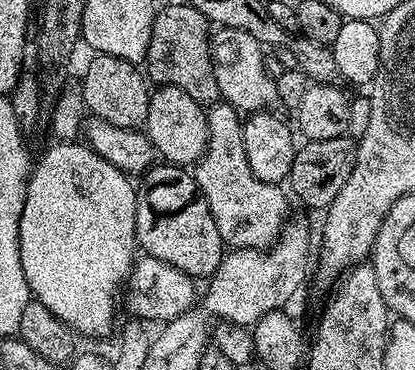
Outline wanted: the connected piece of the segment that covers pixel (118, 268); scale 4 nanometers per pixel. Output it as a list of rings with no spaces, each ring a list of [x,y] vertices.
[[[58,141],[42,156],[37,156],[29,179],[26,180],[26,196],[22,202],[20,225],[18,226],[18,252],[24,277],[30,286],[30,294],[37,302],[44,304],[60,321],[64,321],[71,331],[82,335],[106,335],[114,323],[114,298],[119,298],[124,284],[130,274],[131,266],[136,258],[136,240],[134,238],[134,222],[136,221],[136,187],[131,176],[116,169],[116,165],[108,165],[104,157],[100,157],[85,142]]]

